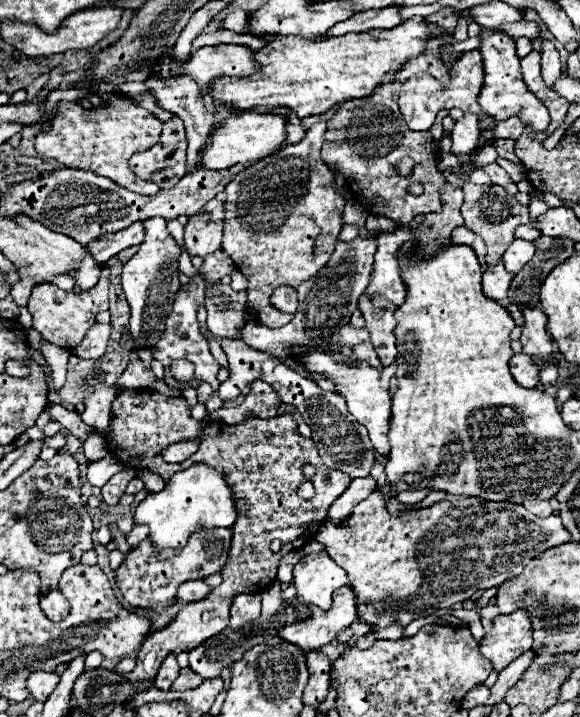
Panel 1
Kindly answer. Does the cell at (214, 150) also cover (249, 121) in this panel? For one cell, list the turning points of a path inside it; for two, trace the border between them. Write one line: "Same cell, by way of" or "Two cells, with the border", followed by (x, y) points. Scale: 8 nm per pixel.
Same cell, by way of (233, 139)

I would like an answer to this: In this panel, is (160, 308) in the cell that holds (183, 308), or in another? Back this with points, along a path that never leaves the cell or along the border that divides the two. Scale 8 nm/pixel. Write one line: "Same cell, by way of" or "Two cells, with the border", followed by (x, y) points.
Two cells, with the border (151, 349), (162, 337), (166, 320), (172, 311), (173, 303), (176, 299), (176, 294), (182, 287)

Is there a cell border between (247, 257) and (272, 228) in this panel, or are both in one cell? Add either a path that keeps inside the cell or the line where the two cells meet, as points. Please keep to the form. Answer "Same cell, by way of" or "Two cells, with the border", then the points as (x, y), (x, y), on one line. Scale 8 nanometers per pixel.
Same cell, by way of (248, 234)

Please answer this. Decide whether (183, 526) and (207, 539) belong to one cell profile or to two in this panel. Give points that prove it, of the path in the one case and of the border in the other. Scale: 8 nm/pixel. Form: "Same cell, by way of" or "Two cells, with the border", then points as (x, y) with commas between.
Two cells, with the border (166, 548), (185, 546), (190, 536), (196, 530), (202, 528), (231, 528)

